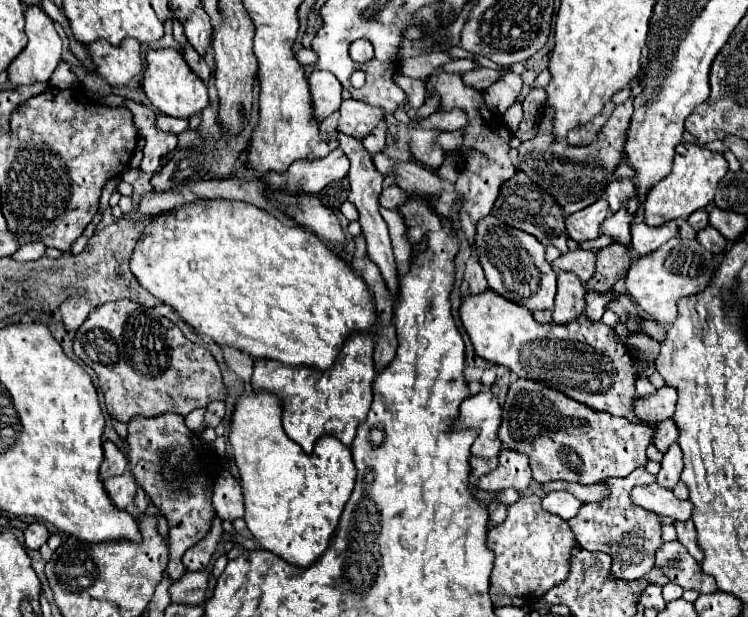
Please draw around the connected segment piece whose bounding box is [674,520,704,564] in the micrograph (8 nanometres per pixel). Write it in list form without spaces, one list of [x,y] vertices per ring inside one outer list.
[[[688,520],[688,522],[676,522],[674,524],[676,526],[676,530],[678,530],[678,540],[686,546],[686,550],[694,556],[694,560],[698,562],[698,564],[702,564],[702,560],[704,560],[704,552],[698,548],[698,540],[696,540],[696,530],[694,530],[694,522],[692,520]]]

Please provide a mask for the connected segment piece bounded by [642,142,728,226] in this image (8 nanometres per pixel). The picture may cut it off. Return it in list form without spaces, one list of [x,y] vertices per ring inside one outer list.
[[[680,142],[676,146],[672,172],[650,188],[650,192],[642,204],[646,224],[648,226],[660,226],[668,220],[688,218],[694,210],[706,208],[712,202],[716,186],[724,178],[726,172],[728,172],[728,162],[720,152],[712,152],[712,150],[702,148],[698,144]]]

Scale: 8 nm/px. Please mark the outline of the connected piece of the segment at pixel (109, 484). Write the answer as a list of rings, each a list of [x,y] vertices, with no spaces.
[[[124,472],[122,476],[114,476],[108,478],[104,482],[104,488],[108,490],[108,498],[112,498],[112,504],[116,508],[130,508],[134,502],[134,494],[136,494],[136,480],[130,472]]]

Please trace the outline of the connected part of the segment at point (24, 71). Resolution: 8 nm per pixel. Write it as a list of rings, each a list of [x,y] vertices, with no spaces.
[[[26,6],[26,36],[28,36],[28,46],[8,66],[8,78],[14,86],[36,84],[36,82],[46,84],[60,62],[62,40],[54,30],[54,22],[48,18],[48,14],[44,14],[44,10],[40,6]]]

